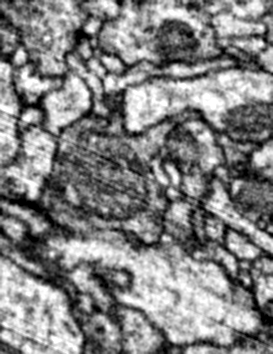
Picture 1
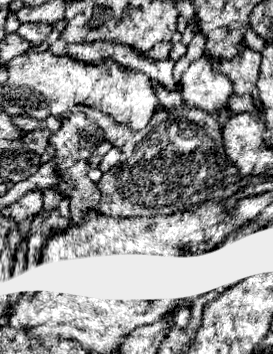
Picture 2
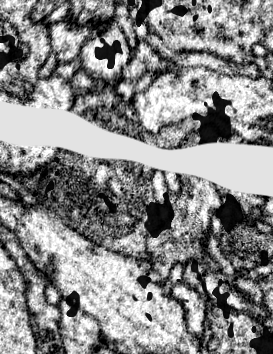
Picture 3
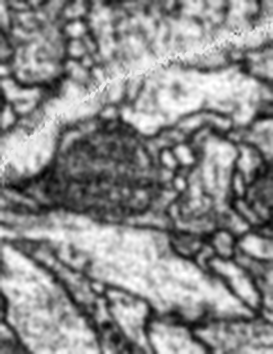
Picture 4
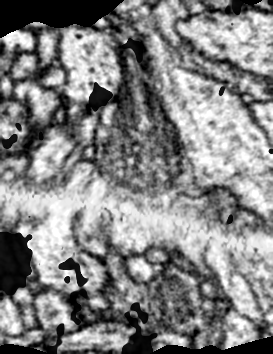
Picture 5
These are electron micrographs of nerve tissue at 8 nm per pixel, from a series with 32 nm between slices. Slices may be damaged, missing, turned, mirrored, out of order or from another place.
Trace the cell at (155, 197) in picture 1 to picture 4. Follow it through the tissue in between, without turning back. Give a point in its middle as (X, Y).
(115, 176)

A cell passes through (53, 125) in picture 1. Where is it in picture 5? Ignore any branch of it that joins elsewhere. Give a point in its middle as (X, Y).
(51, 154)

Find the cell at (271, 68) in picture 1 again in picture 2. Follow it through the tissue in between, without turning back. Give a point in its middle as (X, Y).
(12, 46)

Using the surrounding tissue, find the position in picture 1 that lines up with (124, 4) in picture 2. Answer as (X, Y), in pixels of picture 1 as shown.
(150, 22)

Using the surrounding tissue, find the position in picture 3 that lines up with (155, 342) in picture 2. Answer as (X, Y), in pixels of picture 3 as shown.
(72, 328)

